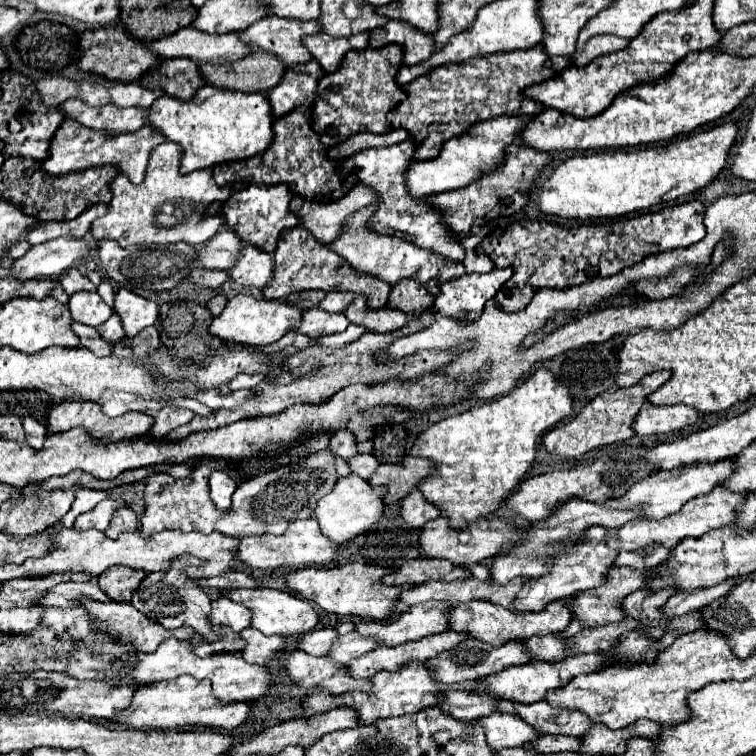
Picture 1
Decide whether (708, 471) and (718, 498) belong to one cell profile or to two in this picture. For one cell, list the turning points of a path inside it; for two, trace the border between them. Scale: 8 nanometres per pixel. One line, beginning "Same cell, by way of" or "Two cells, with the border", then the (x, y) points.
Two cells, with the border (641, 517), (665, 518), (667, 515), (678, 512), (686, 502), (698, 496), (708, 494), (718, 484), (723, 483)

